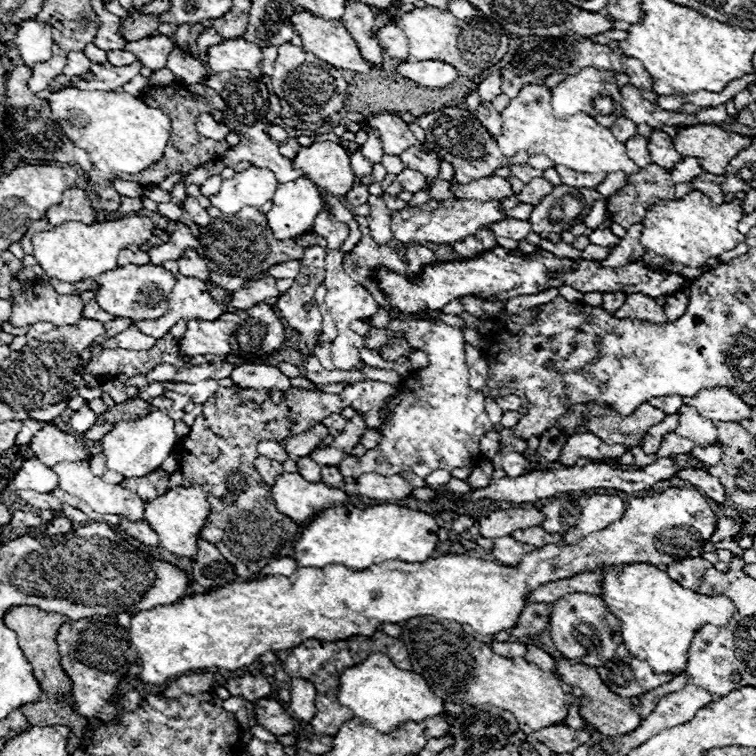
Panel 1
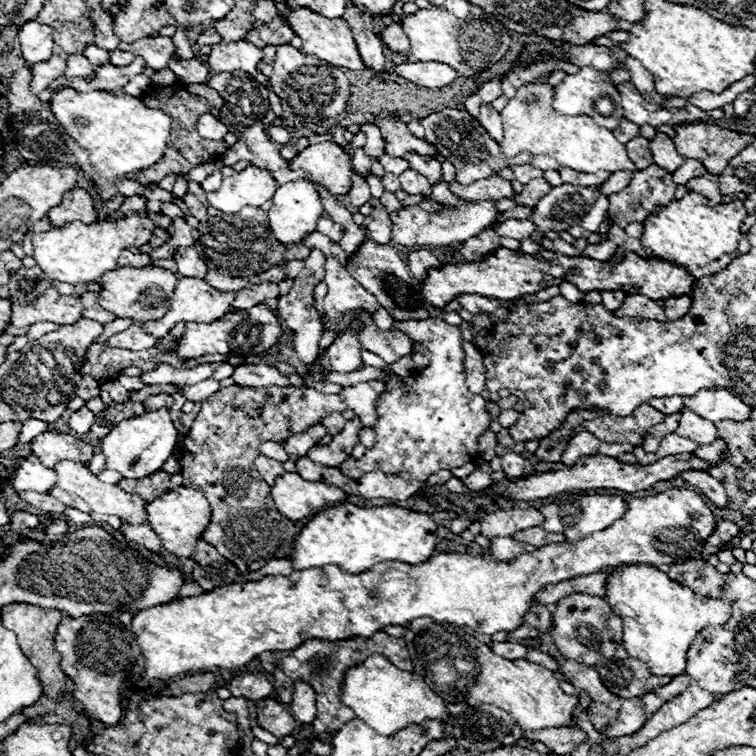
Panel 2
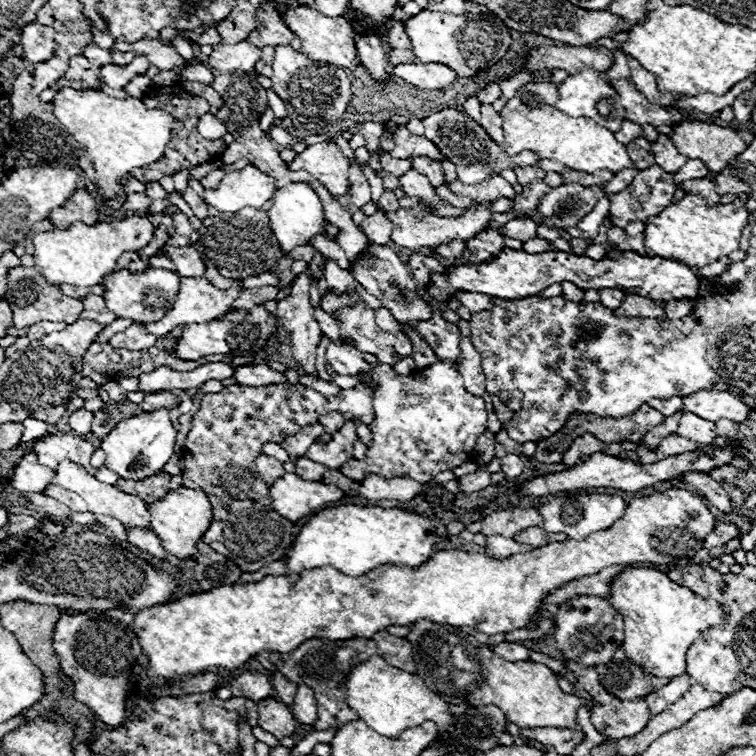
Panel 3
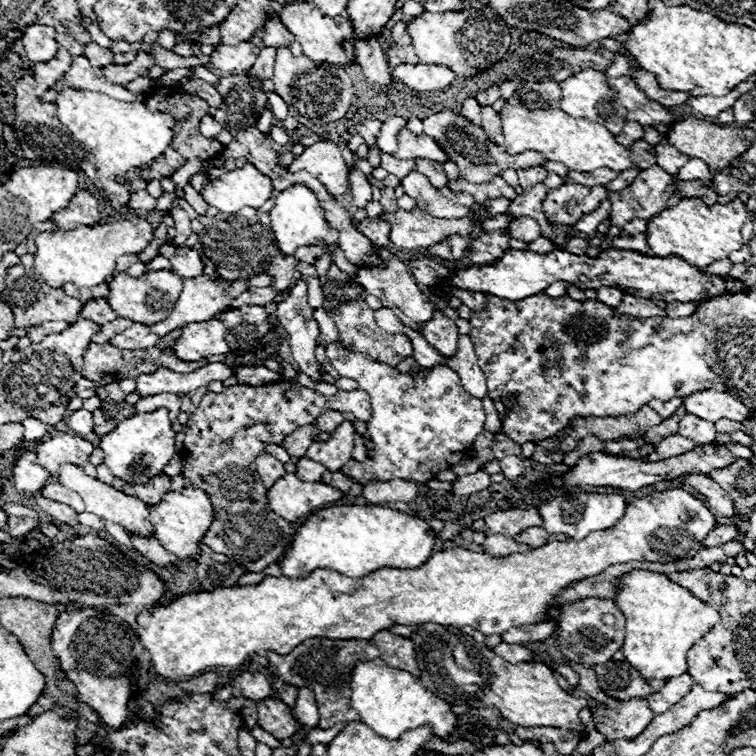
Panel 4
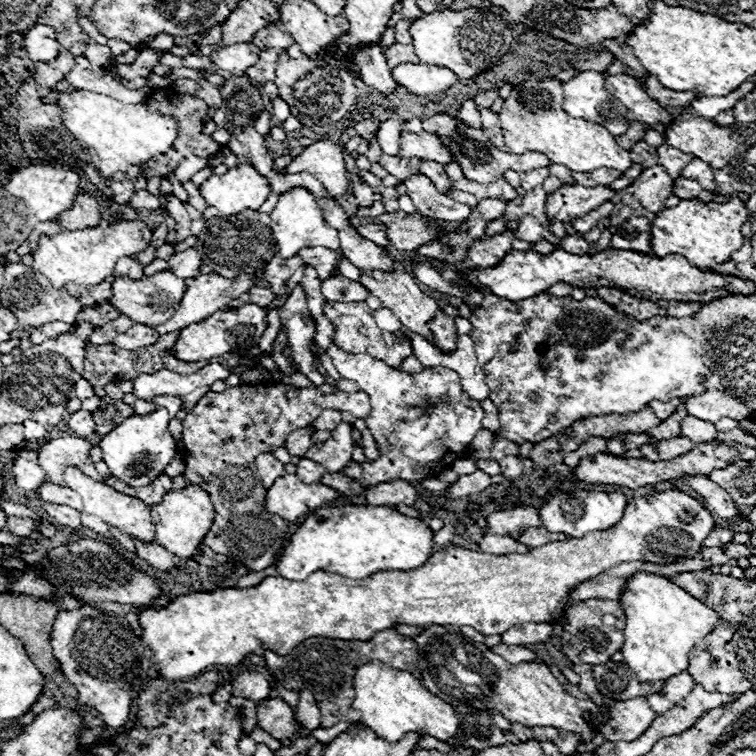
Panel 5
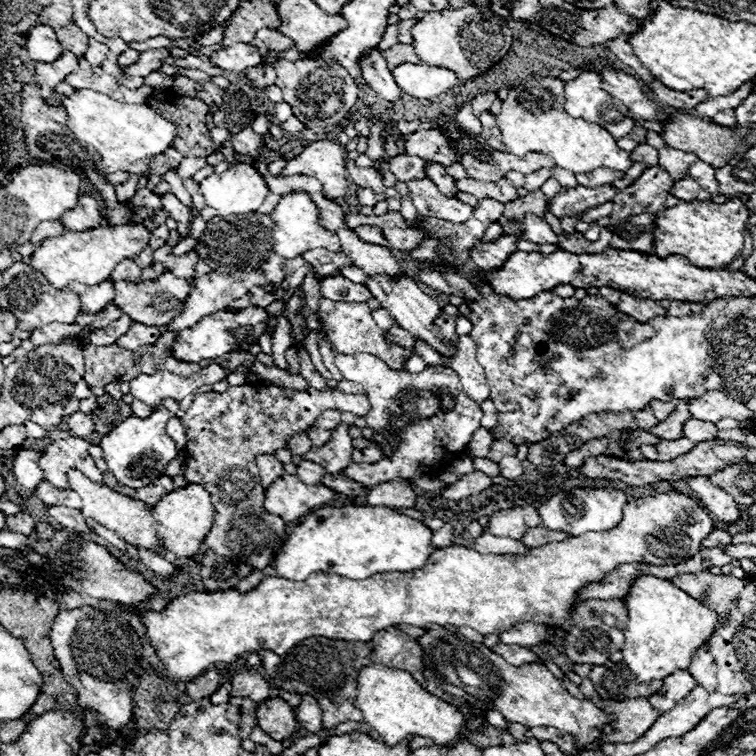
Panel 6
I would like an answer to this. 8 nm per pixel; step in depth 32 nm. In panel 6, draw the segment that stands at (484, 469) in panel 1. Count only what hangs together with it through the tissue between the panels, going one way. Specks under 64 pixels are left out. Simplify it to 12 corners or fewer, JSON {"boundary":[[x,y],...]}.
{"boundary":[[484,472],[462,476],[456,484],[444,488],[446,500],[462,500],[466,496],[492,486]]}

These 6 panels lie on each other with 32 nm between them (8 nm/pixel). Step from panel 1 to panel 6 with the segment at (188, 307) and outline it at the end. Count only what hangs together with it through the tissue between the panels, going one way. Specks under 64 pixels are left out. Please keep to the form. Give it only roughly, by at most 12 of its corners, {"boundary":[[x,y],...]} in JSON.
{"boundary":[[212,270],[192,280],[194,290],[170,330],[194,326],[226,310],[254,286],[262,270],[230,276]]}

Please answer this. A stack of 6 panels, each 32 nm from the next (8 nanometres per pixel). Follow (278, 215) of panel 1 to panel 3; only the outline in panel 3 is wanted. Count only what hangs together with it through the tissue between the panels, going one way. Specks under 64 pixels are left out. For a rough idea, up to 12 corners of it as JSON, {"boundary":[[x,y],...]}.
{"boundary":[[304,182],[276,190],[268,210],[284,252],[324,234],[318,194]]}

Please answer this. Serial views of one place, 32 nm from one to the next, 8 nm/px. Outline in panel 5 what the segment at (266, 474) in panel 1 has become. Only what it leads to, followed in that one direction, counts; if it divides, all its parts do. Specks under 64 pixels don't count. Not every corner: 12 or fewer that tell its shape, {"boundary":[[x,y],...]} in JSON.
{"boundary":[[272,454],[256,458],[262,486],[270,488],[284,476],[284,464]]}

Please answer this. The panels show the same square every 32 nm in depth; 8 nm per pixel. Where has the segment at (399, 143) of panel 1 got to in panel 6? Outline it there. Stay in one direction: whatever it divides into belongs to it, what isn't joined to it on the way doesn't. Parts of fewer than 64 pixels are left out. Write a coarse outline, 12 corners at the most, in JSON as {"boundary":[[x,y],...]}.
{"boundary":[[440,130],[406,134],[408,156],[438,162],[460,162],[452,138]]}

